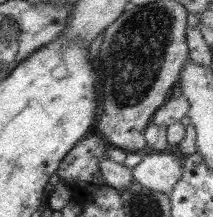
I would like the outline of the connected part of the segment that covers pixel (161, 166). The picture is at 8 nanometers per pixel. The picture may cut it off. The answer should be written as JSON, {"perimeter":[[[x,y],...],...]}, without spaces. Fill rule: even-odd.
{"perimeter":[[[146,151],[142,153],[142,161],[132,167],[132,179],[142,187],[152,191],[162,191],[170,195],[174,185],[182,177],[182,153],[166,151]]]}

